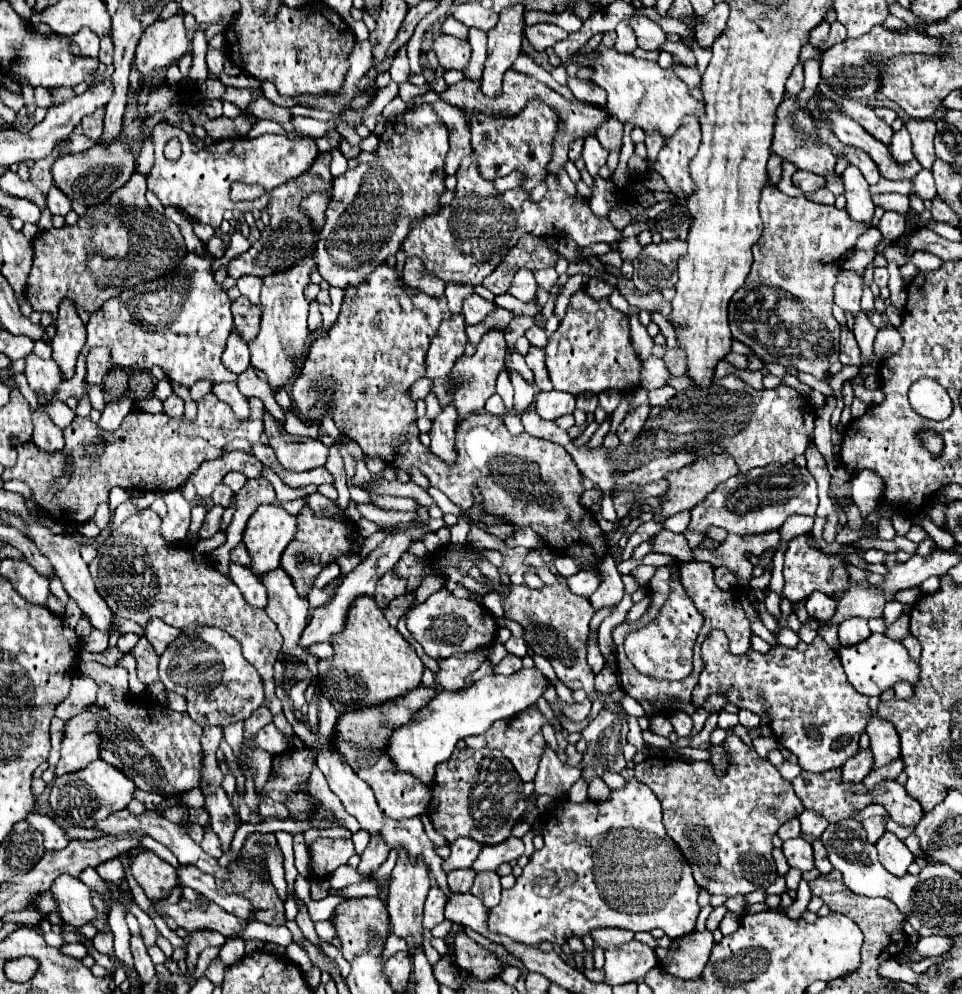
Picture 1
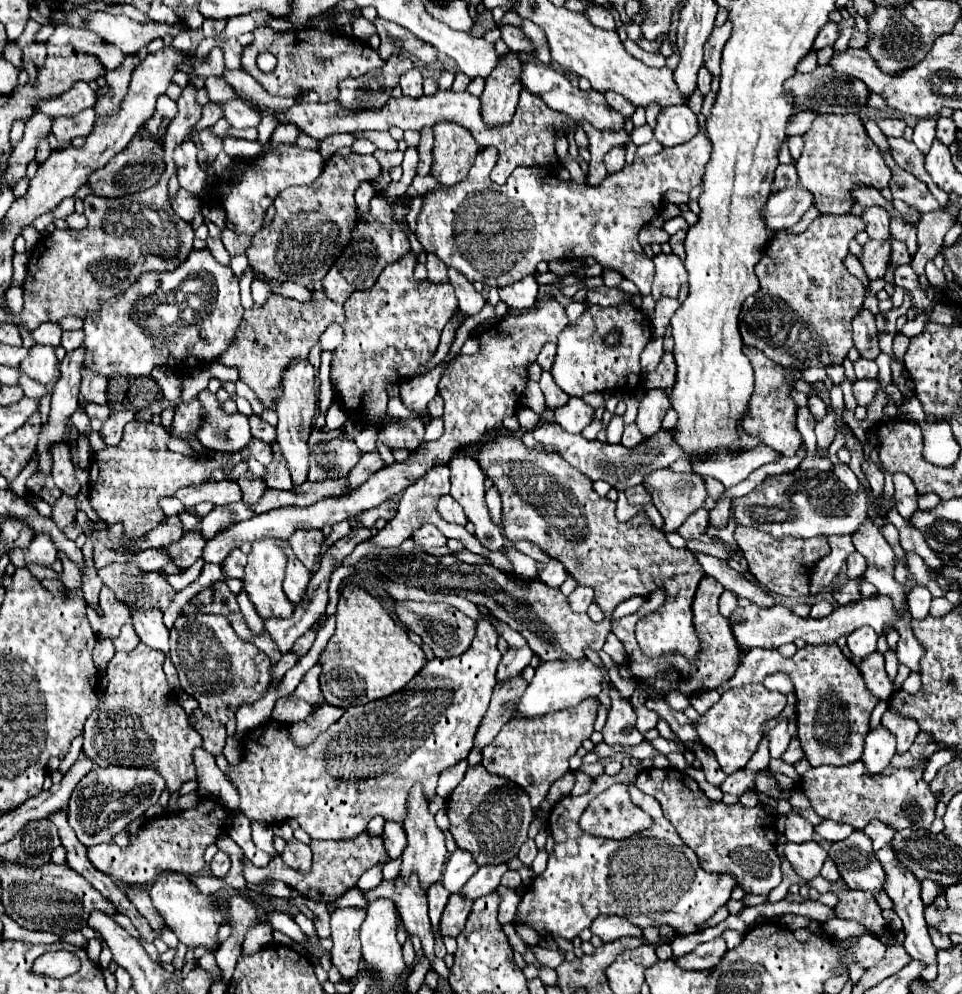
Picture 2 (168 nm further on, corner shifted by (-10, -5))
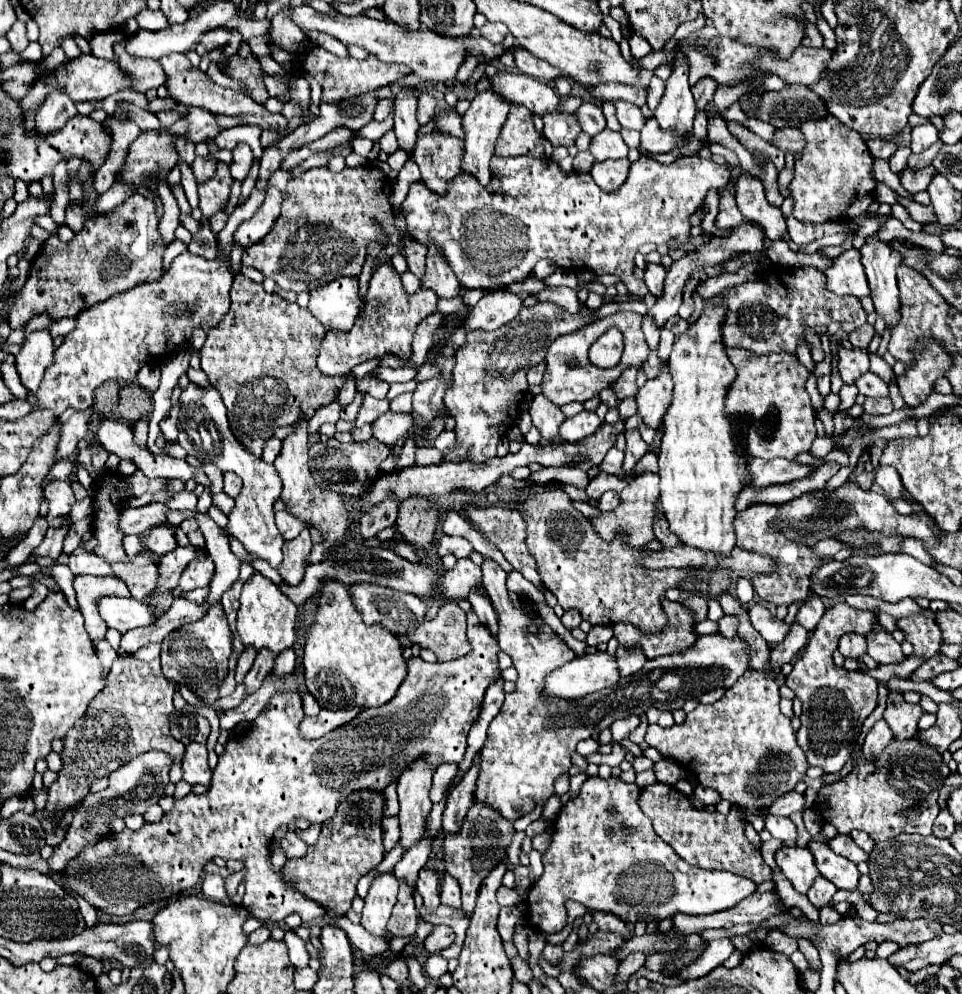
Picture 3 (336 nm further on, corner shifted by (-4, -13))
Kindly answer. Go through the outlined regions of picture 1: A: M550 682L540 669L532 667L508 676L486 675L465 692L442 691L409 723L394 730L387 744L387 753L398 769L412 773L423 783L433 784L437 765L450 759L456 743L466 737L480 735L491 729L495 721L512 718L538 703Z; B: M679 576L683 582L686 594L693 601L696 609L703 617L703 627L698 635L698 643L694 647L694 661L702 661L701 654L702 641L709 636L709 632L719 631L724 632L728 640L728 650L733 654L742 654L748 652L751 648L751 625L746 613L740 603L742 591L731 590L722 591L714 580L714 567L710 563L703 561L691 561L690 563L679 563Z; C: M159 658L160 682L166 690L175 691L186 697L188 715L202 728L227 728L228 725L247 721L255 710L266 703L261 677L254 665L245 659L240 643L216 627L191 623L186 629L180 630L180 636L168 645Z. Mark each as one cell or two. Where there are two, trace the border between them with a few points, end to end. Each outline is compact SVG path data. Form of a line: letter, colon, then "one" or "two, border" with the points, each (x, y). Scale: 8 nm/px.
A: one
B: one
C: one

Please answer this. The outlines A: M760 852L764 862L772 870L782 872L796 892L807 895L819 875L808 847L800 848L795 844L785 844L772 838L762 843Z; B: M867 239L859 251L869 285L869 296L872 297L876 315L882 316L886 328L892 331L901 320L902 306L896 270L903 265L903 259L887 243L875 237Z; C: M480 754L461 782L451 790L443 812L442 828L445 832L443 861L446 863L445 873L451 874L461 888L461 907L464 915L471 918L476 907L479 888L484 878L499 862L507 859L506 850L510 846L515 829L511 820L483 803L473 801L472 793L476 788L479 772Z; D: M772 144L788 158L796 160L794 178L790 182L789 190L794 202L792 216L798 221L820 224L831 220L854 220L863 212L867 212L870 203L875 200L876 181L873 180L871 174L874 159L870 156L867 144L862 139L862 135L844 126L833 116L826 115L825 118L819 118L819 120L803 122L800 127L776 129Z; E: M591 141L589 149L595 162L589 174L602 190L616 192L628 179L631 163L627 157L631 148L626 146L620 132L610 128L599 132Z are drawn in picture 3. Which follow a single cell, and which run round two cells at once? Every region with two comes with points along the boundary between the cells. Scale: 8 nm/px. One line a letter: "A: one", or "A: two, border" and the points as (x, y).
A: two, border (784, 843), (773, 854), (775, 863), (782, 871)
B: one
C: two, border (473, 801), (468, 807), (459, 829), (455, 833), (445, 834)
D: two, border (800, 127), (804, 136), (804, 148), (796, 160)
E: two, border (626, 157), (606, 158), (595, 161)

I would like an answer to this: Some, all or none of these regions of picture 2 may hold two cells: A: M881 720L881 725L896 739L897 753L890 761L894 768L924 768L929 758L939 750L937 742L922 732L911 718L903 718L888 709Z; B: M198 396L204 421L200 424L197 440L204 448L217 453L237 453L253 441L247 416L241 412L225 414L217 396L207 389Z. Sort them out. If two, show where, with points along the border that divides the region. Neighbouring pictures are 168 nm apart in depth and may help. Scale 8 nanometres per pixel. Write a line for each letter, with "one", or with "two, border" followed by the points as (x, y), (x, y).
A: two, border (920, 730), (910, 747), (902, 753), (896, 753)
B: one

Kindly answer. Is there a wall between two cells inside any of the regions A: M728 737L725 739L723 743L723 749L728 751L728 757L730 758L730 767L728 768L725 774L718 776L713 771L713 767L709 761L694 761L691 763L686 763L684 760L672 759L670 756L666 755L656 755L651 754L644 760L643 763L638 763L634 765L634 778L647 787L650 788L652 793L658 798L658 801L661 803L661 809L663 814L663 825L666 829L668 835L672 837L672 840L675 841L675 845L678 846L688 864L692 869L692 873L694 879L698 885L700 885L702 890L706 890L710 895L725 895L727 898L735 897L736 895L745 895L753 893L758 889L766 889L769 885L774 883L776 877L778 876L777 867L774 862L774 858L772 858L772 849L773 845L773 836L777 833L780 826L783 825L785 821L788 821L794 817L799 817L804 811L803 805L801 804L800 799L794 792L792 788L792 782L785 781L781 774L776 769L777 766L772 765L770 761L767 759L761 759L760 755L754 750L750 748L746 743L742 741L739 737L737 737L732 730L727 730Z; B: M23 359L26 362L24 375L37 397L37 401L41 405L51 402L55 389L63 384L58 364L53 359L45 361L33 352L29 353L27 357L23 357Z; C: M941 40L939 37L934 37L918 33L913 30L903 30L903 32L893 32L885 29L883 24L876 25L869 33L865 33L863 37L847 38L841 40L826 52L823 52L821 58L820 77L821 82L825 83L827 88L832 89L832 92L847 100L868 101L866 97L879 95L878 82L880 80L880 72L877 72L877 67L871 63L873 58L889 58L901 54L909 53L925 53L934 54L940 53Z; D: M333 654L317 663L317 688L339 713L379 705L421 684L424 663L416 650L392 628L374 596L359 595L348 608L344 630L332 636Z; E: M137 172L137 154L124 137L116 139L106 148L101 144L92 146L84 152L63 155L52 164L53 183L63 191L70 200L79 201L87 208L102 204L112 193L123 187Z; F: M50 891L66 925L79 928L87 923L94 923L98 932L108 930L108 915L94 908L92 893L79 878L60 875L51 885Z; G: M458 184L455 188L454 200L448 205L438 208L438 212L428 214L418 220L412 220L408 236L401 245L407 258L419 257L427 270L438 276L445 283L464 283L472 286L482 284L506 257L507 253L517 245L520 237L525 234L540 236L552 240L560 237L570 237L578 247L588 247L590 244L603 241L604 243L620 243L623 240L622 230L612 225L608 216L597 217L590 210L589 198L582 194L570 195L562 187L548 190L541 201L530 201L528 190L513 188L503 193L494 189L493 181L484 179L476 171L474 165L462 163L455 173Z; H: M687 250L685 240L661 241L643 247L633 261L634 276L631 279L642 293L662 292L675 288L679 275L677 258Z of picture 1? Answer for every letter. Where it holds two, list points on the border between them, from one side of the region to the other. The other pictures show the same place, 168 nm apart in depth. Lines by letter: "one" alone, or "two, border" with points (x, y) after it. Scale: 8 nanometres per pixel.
A: one
B: one
C: one
D: one
E: one
F: one
G: one
H: one

